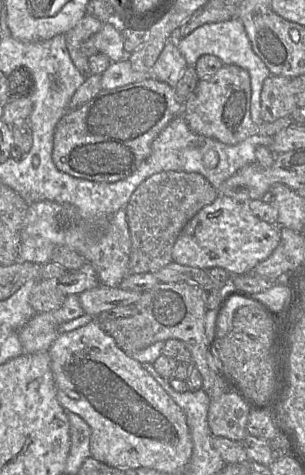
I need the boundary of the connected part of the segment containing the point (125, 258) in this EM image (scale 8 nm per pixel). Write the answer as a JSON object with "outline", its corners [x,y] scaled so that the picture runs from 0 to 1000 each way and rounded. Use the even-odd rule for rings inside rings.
{"outline":[[[141,421],[95,429],[85,472],[69,488],[56,552],[148,556],[167,552],[174,526],[216,518],[269,539],[315,568],[328,598],[387,604],[423,577],[430,499],[413,438],[390,440],[357,459],[289,465],[230,429]]]}

